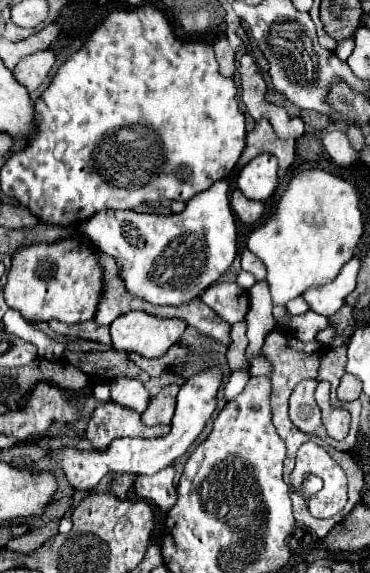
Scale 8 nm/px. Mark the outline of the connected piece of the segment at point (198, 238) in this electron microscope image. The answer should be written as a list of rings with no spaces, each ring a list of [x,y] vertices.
[[[225,180],[221,182],[215,182],[207,192],[203,194],[195,194],[183,212],[179,214],[171,214],[171,216],[159,216],[159,214],[139,214],[139,212],[133,212],[133,210],[109,210],[109,212],[97,212],[93,218],[89,218],[87,222],[81,224],[81,230],[79,234],[83,238],[87,238],[99,252],[105,252],[109,256],[115,258],[115,262],[119,262],[119,274],[123,274],[123,284],[127,286],[127,292],[129,294],[135,294],[137,298],[143,298],[145,302],[153,302],[155,306],[183,306],[185,302],[191,302],[195,298],[199,298],[203,294],[205,288],[209,288],[221,274],[225,274],[237,254],[237,228],[235,228],[235,216],[231,212],[231,206],[229,206],[229,184]]]

